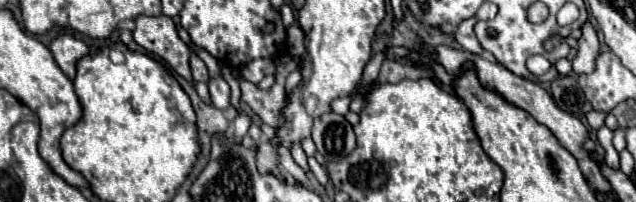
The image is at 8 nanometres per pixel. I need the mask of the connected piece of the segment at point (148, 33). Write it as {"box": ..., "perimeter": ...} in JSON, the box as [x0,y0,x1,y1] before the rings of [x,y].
{"box":[132,16,192,80],"perimeter":[[[138,16],[136,28],[132,32],[134,42],[142,46],[146,52],[152,52],[160,56],[170,68],[174,68],[182,78],[192,80],[188,58],[190,48],[186,42],[178,36],[178,30],[170,16]]]}

